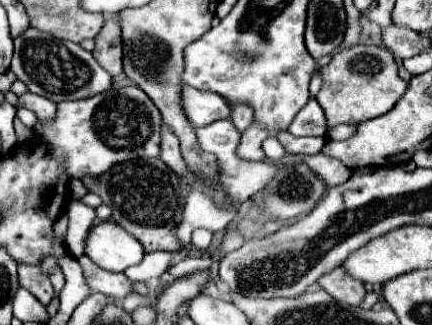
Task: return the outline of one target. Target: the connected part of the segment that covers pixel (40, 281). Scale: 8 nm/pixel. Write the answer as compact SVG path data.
M19 264L19 284L27 288L41 304L49 304L53 298L53 286L45 274L41 274L39 266L23 266Z

